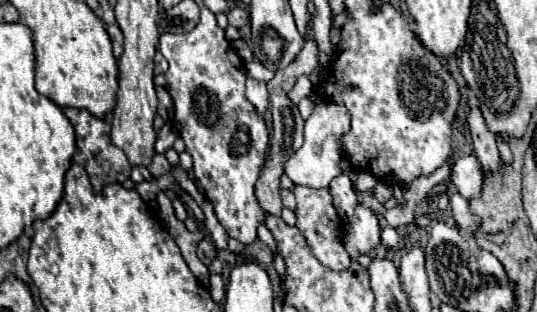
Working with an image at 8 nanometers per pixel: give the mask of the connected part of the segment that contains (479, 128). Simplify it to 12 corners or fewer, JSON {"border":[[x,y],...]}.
{"border":[[479,109],[467,113],[473,149],[487,173],[501,169],[495,135]]}

